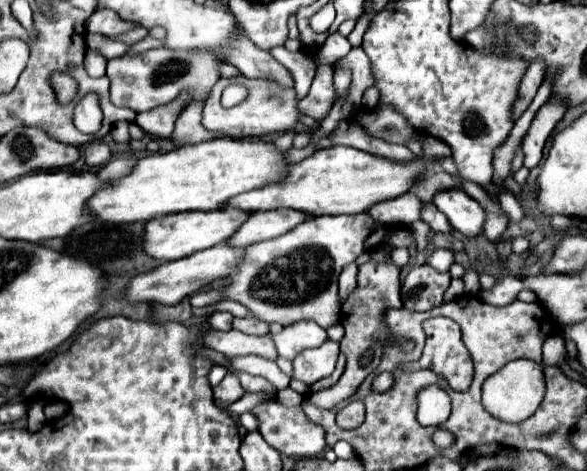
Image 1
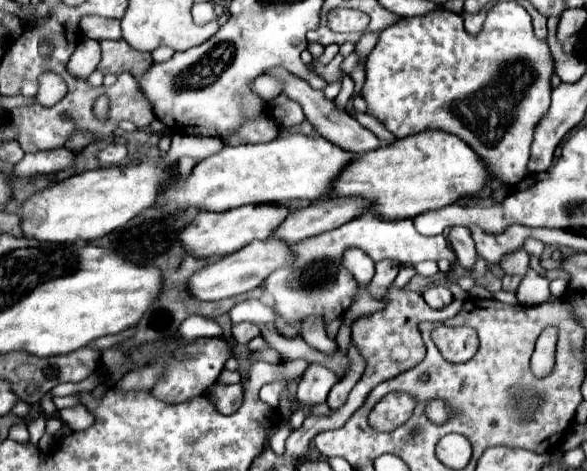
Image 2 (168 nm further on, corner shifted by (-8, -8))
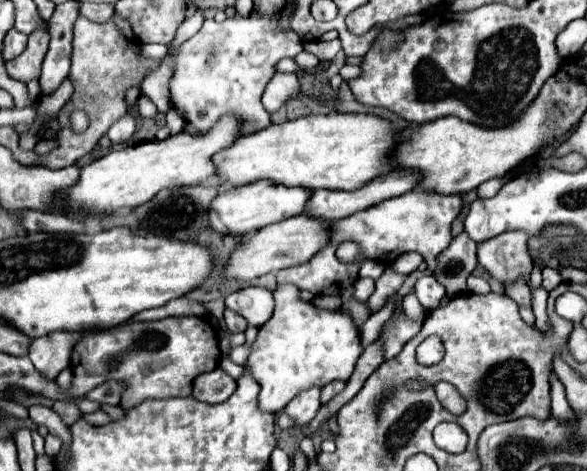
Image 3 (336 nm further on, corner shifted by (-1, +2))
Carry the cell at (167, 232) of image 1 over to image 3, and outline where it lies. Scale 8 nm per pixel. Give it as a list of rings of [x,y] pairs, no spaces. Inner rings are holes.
[[[256,181],[254,185],[232,187],[212,199],[212,203],[208,207],[206,225],[214,233],[224,233],[224,235],[234,235],[234,237],[248,235],[248,233],[254,233],[266,225],[300,215],[306,207],[310,193],[312,193],[310,189],[284,187],[284,185],[274,185],[270,181]]]

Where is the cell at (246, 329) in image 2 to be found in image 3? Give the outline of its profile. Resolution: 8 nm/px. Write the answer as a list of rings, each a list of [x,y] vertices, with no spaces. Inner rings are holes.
[[[230,309],[224,311],[224,321],[226,321],[226,327],[228,327],[230,333],[240,333],[240,331],[244,331],[246,325],[248,325],[242,315],[238,315],[238,313],[230,311]]]

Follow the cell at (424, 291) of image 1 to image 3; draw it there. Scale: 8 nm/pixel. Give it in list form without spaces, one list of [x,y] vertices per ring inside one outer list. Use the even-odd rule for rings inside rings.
[[[426,275],[426,277],[420,277],[416,281],[416,287],[414,287],[414,293],[418,297],[418,301],[422,305],[426,305],[426,309],[436,309],[438,307],[438,301],[446,295],[446,289],[444,285],[440,285],[432,275]]]

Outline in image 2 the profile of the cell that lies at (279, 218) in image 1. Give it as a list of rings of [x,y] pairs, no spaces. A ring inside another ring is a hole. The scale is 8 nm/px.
[[[335,197],[327,201],[315,201],[303,209],[293,211],[273,233],[273,237],[287,243],[299,243],[301,239],[315,237],[345,225],[347,221],[363,215],[369,205],[371,203],[361,197]]]

